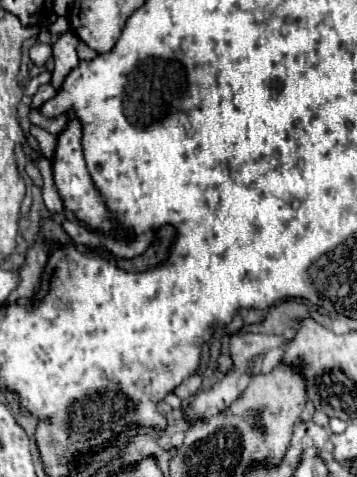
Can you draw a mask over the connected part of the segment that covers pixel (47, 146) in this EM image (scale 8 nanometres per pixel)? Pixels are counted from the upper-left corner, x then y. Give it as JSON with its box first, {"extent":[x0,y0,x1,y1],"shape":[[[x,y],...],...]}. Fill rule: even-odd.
{"extent":[30,126,56,160],"shape":[[[32,126],[32,128],[30,128],[30,134],[38,140],[40,152],[42,152],[48,160],[52,160],[52,156],[54,156],[54,148],[56,148],[56,136],[44,132],[44,130],[38,128],[38,126]]]}

